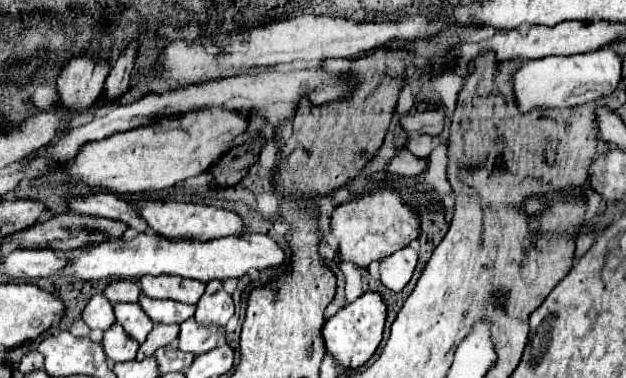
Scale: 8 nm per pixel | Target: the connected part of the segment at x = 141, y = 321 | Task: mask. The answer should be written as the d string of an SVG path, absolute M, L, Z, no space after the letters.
M117 302L115 306L115 318L117 322L125 328L125 332L135 338L139 344L147 338L147 334L153 328L151 318L147 318L143 314L143 310L139 310L139 304L127 304L127 302Z

